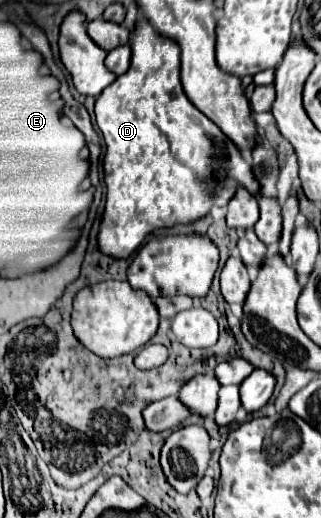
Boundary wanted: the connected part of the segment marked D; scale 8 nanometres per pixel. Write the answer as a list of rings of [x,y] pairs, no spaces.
[[[141,17],[137,21],[135,29],[131,31],[131,67],[129,67],[129,71],[119,75],[111,87],[103,89],[103,93],[97,97],[97,103],[95,103],[95,115],[97,115],[97,125],[99,125],[101,133],[103,133],[105,145],[107,145],[107,151],[105,151],[105,157],[103,157],[105,183],[107,183],[107,201],[105,201],[105,213],[103,213],[101,231],[99,231],[99,247],[101,247],[103,253],[113,255],[113,257],[129,257],[145,241],[145,235],[149,235],[157,227],[171,227],[175,223],[191,223],[191,221],[199,219],[201,215],[205,215],[213,205],[227,205],[229,199],[235,195],[235,191],[239,187],[243,187],[247,191],[253,191],[251,195],[255,195],[259,199],[259,181],[255,179],[249,163],[241,157],[237,147],[193,103],[189,103],[187,95],[183,93],[181,79],[179,79],[179,45],[175,41],[159,35],[145,17]]]

